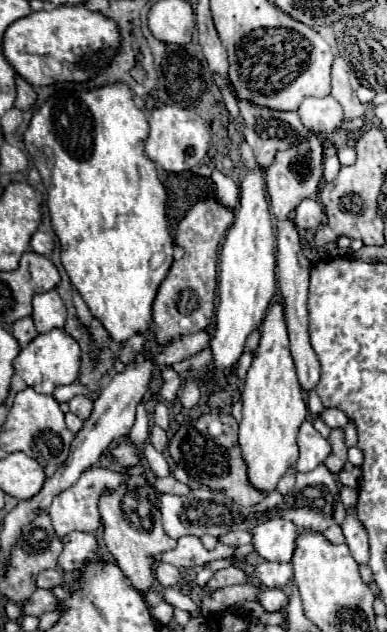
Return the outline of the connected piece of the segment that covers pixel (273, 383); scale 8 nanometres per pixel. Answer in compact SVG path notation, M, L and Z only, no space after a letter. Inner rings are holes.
M281 302L269 306L269 312L261 324L261 338L253 350L253 362L245 378L241 402L243 420L239 424L239 444L249 466L251 484L259 490L271 492L279 478L287 470L293 470L299 456L297 434L301 424L307 420L307 404L295 376L295 364L289 352L285 306Z

